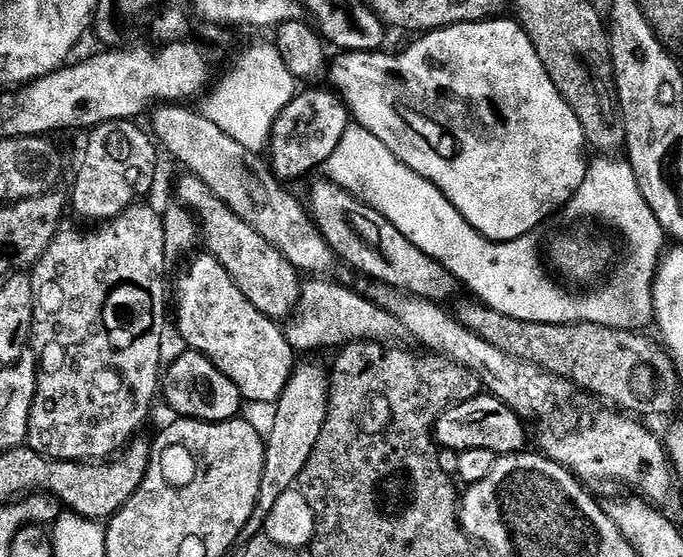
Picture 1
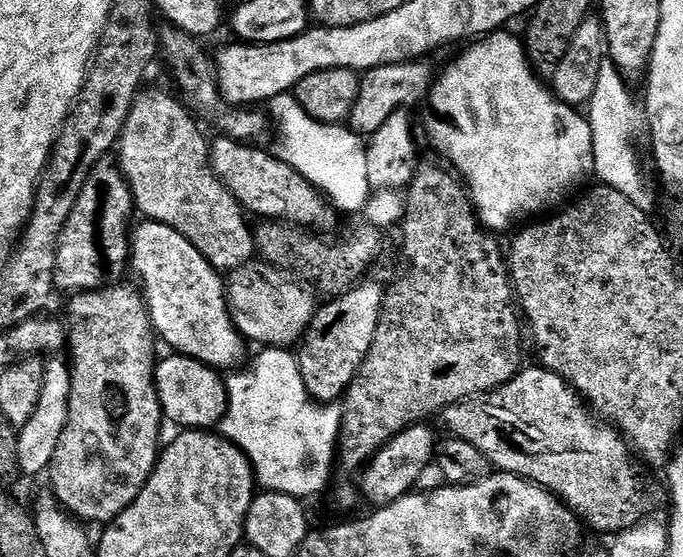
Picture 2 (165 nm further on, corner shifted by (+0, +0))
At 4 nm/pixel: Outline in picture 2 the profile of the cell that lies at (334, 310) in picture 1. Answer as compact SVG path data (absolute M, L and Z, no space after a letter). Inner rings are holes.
M264 262L243 264L241 268L231 269L229 276L226 280L226 303L230 319L245 341L257 346L287 349L308 331L310 322L316 317L318 300L308 293L311 291L307 287L281 271L270 270Z

